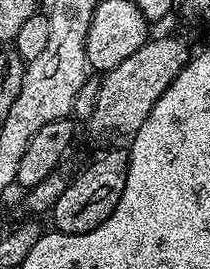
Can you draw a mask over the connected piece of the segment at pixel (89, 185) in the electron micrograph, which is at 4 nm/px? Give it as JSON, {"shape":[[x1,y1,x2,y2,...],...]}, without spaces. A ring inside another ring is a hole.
{"shape":[[125,147,110,148,102,152,78,177,67,183,64,194,56,198,52,209,53,227,65,236,88,234,96,230,116,210,124,194,124,182,128,178,130,153]]}

